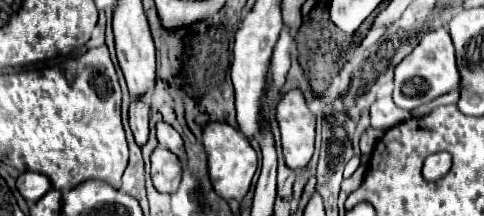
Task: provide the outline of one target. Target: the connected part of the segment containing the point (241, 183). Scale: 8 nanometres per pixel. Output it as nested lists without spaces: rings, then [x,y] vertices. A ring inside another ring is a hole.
[[[209,122],[209,126],[203,132],[203,140],[209,152],[209,176],[215,192],[225,200],[243,200],[243,196],[249,192],[253,174],[257,170],[257,154],[253,146],[237,128],[225,122]]]

